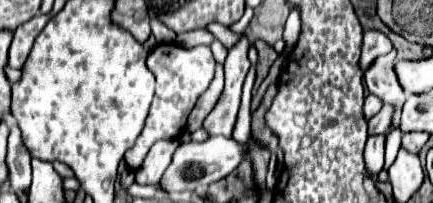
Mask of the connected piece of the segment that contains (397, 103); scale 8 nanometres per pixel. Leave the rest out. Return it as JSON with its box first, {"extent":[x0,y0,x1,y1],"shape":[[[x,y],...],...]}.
{"extent":[364,51,406,133],"shape":[[[390,51],[388,55],[382,55],[364,73],[366,89],[372,95],[376,95],[384,105],[396,107],[388,133],[394,131],[400,125],[400,109],[402,109],[402,105],[406,101],[404,91],[400,91],[400,83],[396,83],[396,75],[392,75],[392,61],[394,61],[394,57],[396,57],[396,51]]]}

